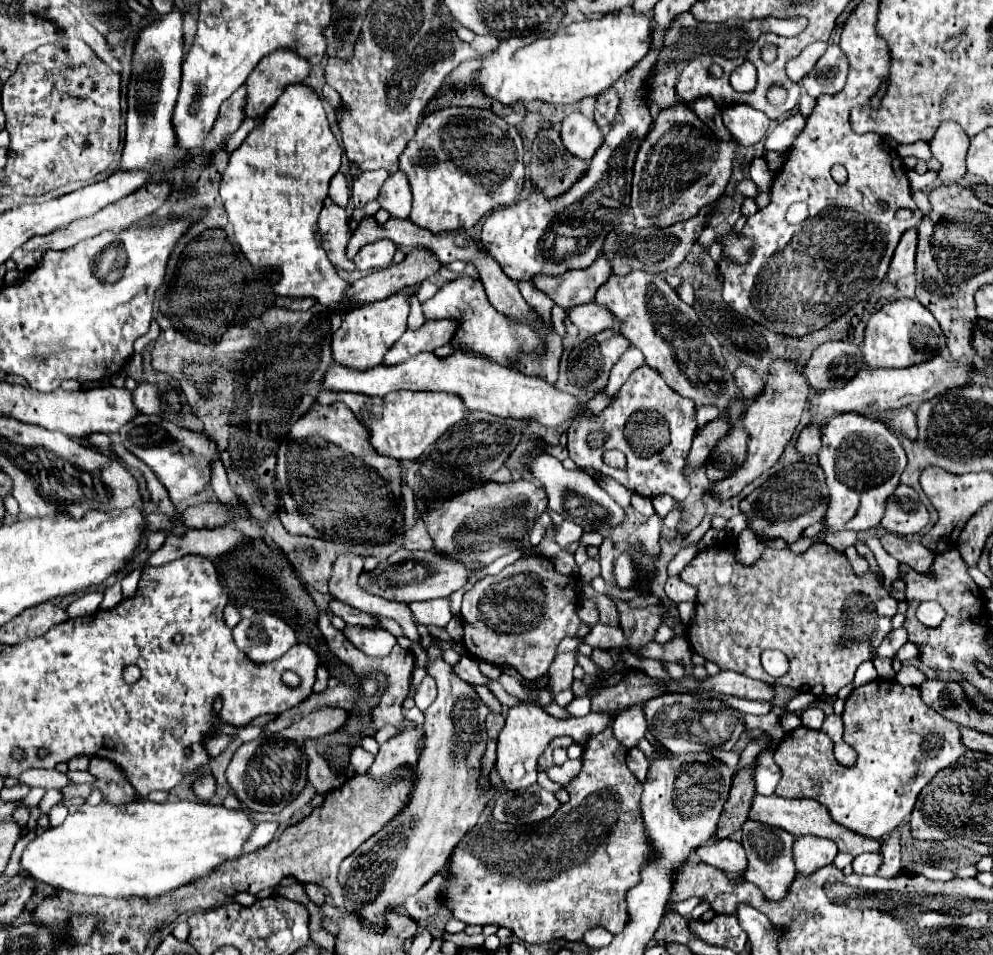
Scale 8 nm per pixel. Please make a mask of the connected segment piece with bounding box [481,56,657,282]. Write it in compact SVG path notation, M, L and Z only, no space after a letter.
M647 56L629 72L625 96L621 100L621 124L613 126L603 146L591 158L587 174L559 198L547 200L539 192L531 192L525 200L493 210L481 232L483 248L501 264L503 272L519 282L531 282L535 276L559 276L573 268L587 268L597 260L603 238L629 212L633 160L637 148L651 128L651 114L643 98L643 78L647 78L657 56Z

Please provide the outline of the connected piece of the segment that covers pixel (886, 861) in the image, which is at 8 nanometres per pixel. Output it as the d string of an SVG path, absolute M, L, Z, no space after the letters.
M899 830L891 834L891 838L883 844L883 862L879 868L879 876L893 878L901 868L901 852L899 852Z

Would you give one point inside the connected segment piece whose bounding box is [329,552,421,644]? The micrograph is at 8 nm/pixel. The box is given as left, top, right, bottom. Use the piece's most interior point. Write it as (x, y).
(343, 583)

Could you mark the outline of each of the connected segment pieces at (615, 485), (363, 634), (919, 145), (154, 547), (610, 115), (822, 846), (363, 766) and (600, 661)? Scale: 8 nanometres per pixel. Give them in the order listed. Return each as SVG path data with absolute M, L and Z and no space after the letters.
M593 474L593 480L599 484L599 488L603 488L621 508L629 508L631 506L631 490L627 490L625 486L621 486L619 482L615 482L613 478L609 476L603 476L603 474Z
M363 626L347 628L345 636L355 648L365 652L367 656L379 656L379 658L387 656L391 648L397 644L395 636L383 628L363 628Z
M913 142L913 144L899 144L897 146L897 152L901 154L901 158L907 158L907 156L915 156L919 160L929 160L931 158L931 150L927 146L927 142Z
M156 532L149 534L147 537L147 548L145 551L150 553L157 551L165 542L167 536L168 534L166 532Z
M615 88L605 90L603 94L597 96L597 102L595 102L595 122L597 122L599 128L607 126L615 118L617 106L619 106L619 98L617 98L617 90Z
M803 836L795 840L795 866L801 874L811 874L827 864L833 864L837 856L837 846L831 840Z
M355 744L351 748L351 764L355 766L357 774L363 774L367 770L367 766L371 766L371 762L373 762L373 754L365 752L359 744Z
M593 650L593 654L591 654L591 660L601 668L601 670L611 670L611 668L615 668L615 662L611 660L611 656L609 656L609 652L605 652L605 650Z

